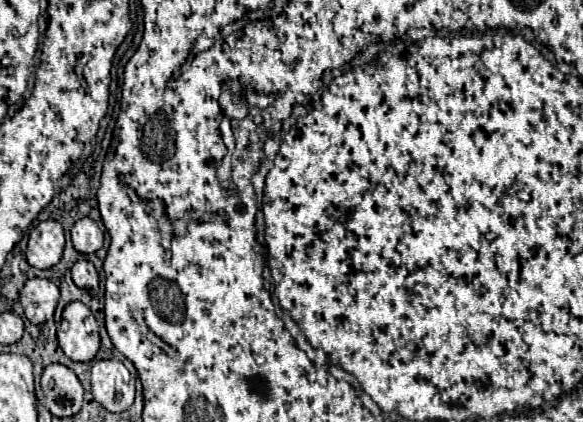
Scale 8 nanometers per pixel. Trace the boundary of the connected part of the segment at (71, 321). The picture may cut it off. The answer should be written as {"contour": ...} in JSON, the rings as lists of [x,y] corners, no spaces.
{"contour":[[[83,302],[67,304],[57,338],[67,358],[91,362],[99,350],[99,324],[93,312]]]}

